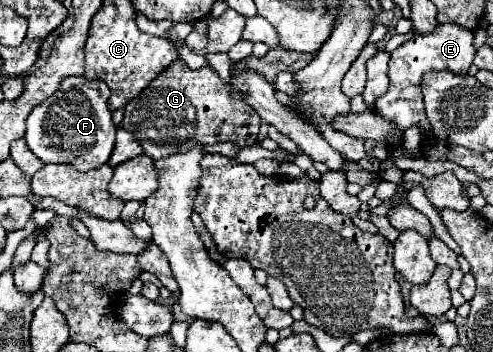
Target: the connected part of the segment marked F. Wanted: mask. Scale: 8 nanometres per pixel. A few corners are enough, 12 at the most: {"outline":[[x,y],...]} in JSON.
{"outline":[[66,78],[26,120],[44,164],[104,166],[116,142],[104,82]]}

